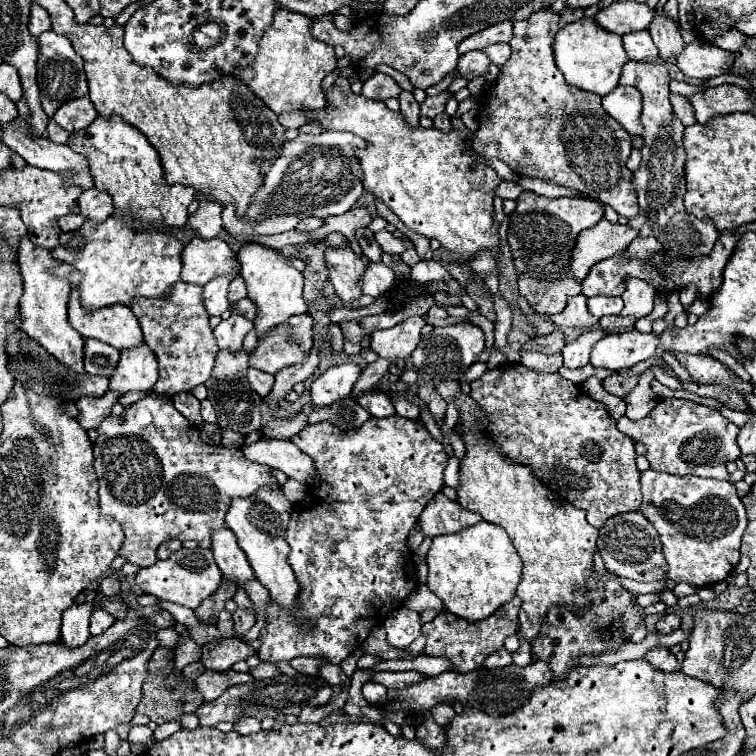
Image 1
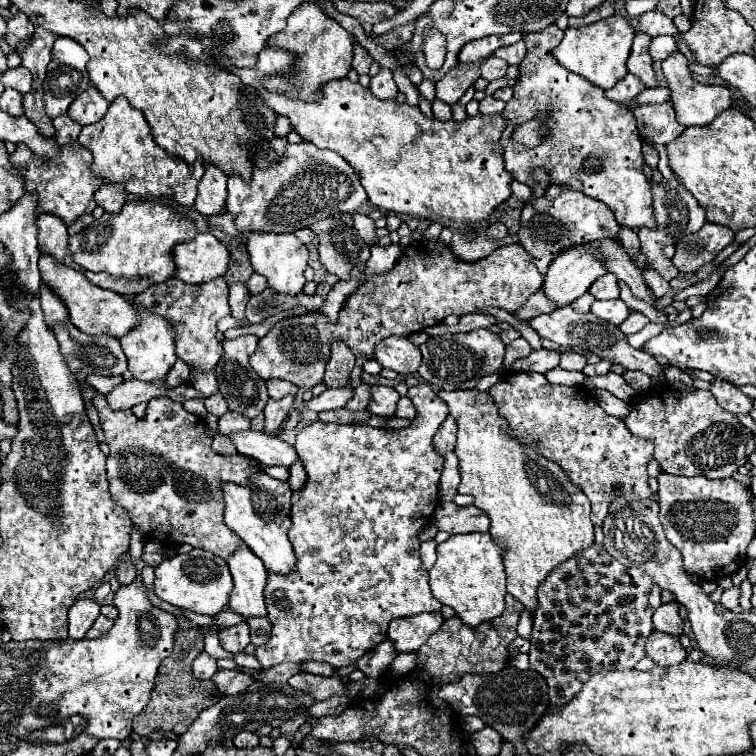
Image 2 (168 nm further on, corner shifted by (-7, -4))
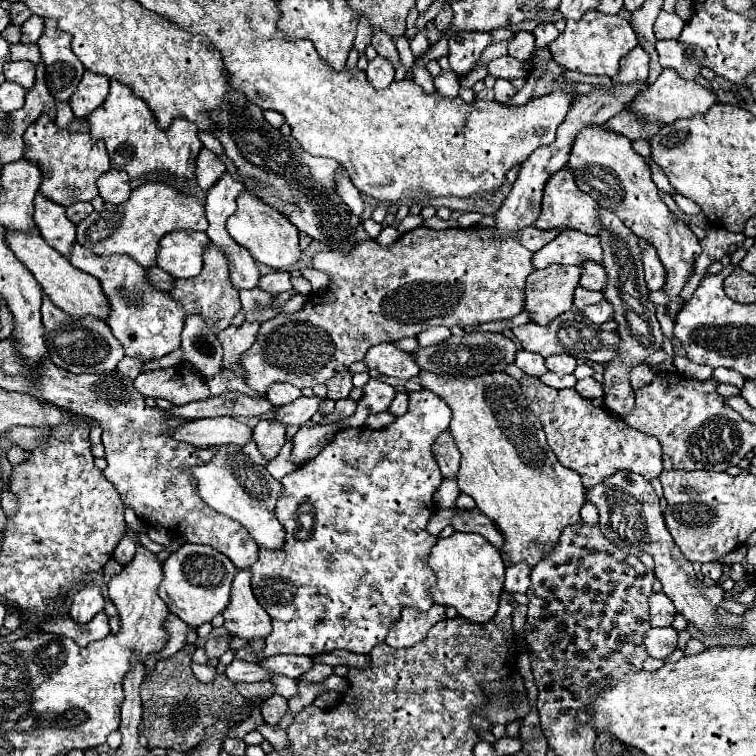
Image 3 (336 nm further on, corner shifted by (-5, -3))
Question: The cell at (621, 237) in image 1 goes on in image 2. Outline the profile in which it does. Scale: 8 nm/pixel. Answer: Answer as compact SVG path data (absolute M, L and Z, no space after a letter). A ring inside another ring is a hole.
M585 245L567 249L549 265L545 295L555 301L557 307L569 305L573 299L587 293L601 275L605 275L603 251Z

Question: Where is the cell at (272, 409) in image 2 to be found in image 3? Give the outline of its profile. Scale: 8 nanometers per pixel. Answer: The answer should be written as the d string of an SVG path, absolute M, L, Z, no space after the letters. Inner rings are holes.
M261 420L253 428L253 440L265 460L273 460L285 444L285 426L273 420Z

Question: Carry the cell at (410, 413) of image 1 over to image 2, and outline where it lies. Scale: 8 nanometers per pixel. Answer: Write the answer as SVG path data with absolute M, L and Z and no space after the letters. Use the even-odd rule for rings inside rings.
M401 397L399 399L399 403L397 403L397 413L395 413L397 417L405 417L405 419L413 419L415 415L417 415L417 411L415 411L415 407L413 407L413 403L411 403L411 399L409 397Z

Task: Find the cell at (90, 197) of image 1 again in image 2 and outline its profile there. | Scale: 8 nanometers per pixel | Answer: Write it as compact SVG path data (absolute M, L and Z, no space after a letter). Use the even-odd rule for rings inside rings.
M109 183L95 191L95 203L103 207L107 213L119 213L121 207L127 203L127 193L123 183Z

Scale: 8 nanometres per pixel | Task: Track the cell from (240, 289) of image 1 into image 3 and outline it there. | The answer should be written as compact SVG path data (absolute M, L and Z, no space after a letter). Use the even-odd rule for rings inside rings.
M271 272L267 276L261 276L259 288L265 290L265 292L271 292L271 294L287 292L287 290L293 288L291 286L291 276L289 276L289 272Z

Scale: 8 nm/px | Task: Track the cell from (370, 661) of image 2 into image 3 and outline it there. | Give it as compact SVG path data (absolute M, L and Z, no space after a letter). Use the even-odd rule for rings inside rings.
M333 650L333 652L329 652L329 654L317 654L317 658L313 658L313 662L323 662L323 664L329 664L329 666L345 664L345 666L367 668L369 656L353 654L353 652L347 652L347 650Z

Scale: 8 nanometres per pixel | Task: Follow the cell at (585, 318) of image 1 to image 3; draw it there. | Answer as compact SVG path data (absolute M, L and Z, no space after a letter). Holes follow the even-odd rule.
M577 286L577 288L575 288L573 304L575 304L575 308L577 308L577 310L583 310L583 308L585 308L585 306L589 306L589 304L597 304L599 300L603 300L603 294L601 294L601 292L589 292L589 290L581 288L581 286Z

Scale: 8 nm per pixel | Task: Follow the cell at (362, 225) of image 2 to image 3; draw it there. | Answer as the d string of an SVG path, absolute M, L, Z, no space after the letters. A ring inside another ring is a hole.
M339 168L337 174L335 174L335 184L337 184L337 192L339 196L345 200L345 204L353 210L353 214L359 214L363 212L363 200L361 200L361 194L359 190L353 186L351 178L347 176L345 168Z

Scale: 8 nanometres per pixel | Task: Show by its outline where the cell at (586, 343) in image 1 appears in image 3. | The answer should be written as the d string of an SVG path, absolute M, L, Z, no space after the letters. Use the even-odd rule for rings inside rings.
M557 354L557 356L549 356L549 358L545 360L545 366L547 366L551 372L555 372L555 374L565 376L565 374L573 374L577 362L575 362L575 358L569 356L569 354Z

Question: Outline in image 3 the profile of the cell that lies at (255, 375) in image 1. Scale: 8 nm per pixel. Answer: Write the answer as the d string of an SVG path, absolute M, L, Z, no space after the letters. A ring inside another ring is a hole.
M285 382L273 384L273 386L269 388L269 392L267 392L267 400L271 400L273 406L285 406L285 404L289 404L289 402L301 398L301 396L303 396L303 394L301 394L299 388L291 386L291 384L285 384Z

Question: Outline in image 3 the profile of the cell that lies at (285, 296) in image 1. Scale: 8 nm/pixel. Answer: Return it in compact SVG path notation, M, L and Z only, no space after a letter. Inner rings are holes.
M243 190L237 196L237 210L227 220L227 232L239 246L247 248L257 262L267 264L275 270L289 270L301 256L301 248L299 248L299 240L297 240L299 230L289 222L287 216L283 216L269 204L261 202L247 190Z

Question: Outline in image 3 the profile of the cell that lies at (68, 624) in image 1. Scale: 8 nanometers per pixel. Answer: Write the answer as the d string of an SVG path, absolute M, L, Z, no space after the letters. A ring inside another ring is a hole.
M87 584L85 588L81 588L73 600L71 600L71 608L69 608L69 616L81 624L89 622L97 612L101 612L105 606L105 598L101 594L101 588L95 584Z

